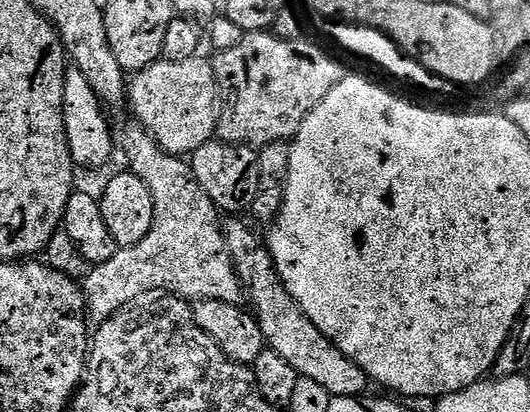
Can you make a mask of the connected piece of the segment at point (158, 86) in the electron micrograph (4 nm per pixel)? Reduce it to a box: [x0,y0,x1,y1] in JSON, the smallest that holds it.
[127,55,219,157]

